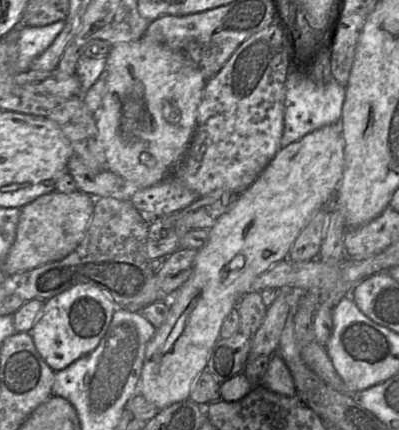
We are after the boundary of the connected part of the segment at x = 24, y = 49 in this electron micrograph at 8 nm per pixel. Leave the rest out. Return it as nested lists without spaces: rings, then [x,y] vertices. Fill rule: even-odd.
[[[59,20],[46,26],[26,26],[18,28],[18,60],[16,73],[27,72],[32,61],[43,53],[65,27],[65,20]]]

